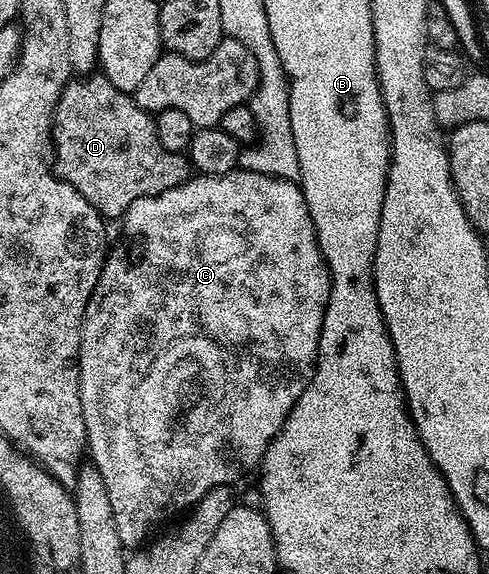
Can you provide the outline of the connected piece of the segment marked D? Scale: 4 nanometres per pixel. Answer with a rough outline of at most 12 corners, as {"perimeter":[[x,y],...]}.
{"perimeter":[[103,73],[69,80],[54,172],[105,219],[183,184],[155,116]]}

